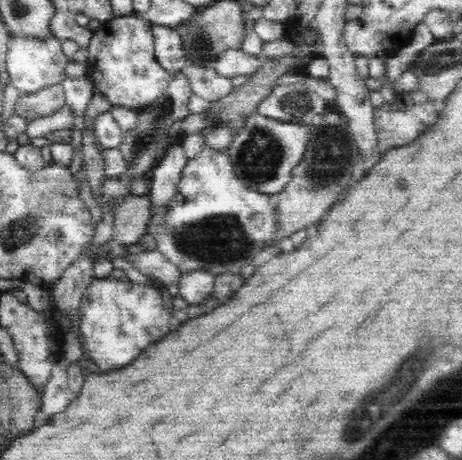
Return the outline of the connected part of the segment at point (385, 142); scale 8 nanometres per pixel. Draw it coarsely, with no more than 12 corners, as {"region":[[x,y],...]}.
{"region":[[424,88],[402,90],[398,102],[374,108],[381,153],[432,132],[442,120]]}

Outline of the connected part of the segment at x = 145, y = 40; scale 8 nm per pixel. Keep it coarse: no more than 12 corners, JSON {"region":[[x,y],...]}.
{"region":[[104,22],[88,40],[95,90],[141,110],[173,76],[150,23]]}

